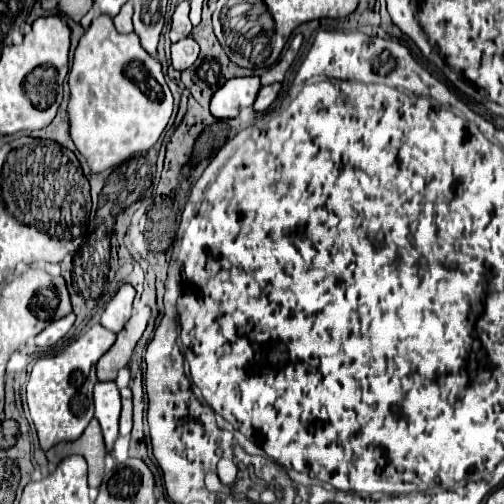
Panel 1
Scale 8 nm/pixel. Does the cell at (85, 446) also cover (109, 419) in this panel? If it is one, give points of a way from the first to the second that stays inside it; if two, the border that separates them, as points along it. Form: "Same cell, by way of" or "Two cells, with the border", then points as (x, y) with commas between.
Two cells, with the border (94, 417), (99, 421), (102, 430), (102, 435), (104, 436), (106, 451), (108, 453)

